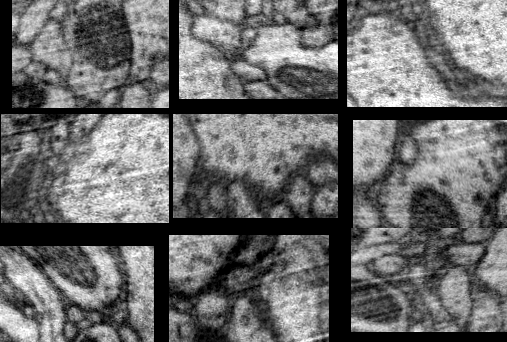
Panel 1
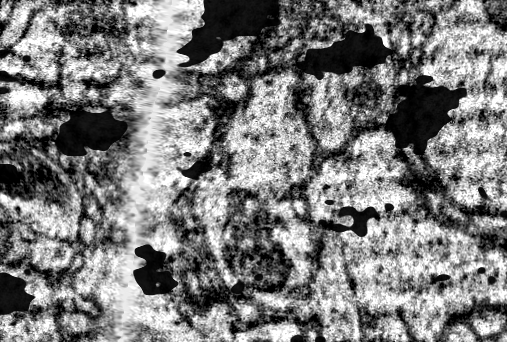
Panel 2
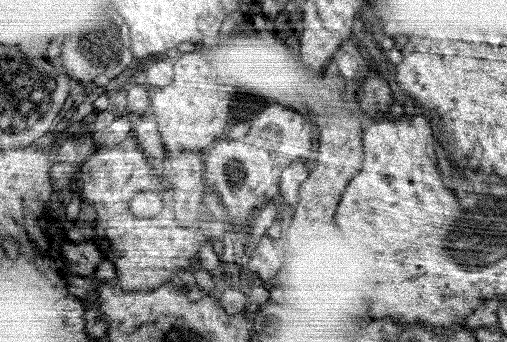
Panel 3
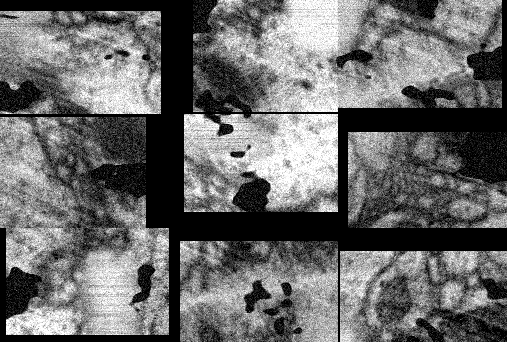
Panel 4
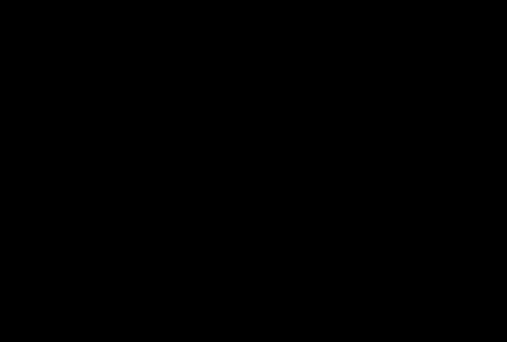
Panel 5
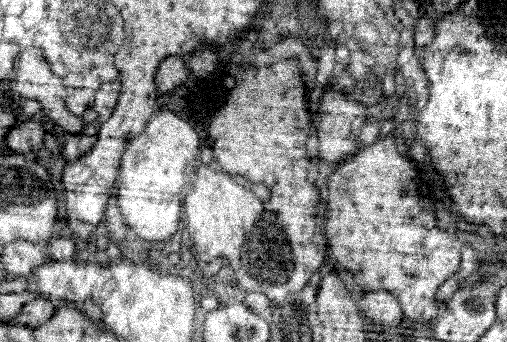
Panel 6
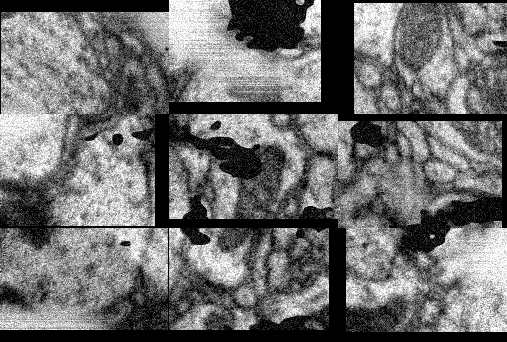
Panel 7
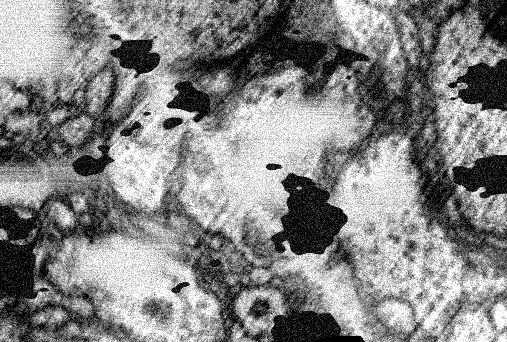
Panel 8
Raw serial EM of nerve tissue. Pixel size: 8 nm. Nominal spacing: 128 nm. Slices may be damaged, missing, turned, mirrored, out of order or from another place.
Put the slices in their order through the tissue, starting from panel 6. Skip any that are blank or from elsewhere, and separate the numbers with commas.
6, 8, 2, 1, 7, 3, 4

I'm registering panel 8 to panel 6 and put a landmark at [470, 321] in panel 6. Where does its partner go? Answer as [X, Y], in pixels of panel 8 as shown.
[476, 332]

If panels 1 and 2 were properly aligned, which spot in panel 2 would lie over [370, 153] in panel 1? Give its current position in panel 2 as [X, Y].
[184, 163]

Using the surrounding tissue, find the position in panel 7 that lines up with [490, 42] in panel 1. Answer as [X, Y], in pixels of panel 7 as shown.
[24, 149]

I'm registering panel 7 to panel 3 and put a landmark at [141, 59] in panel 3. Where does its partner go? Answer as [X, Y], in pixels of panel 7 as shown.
[385, 58]

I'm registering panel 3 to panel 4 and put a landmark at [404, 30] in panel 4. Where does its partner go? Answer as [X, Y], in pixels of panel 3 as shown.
[257, 135]

